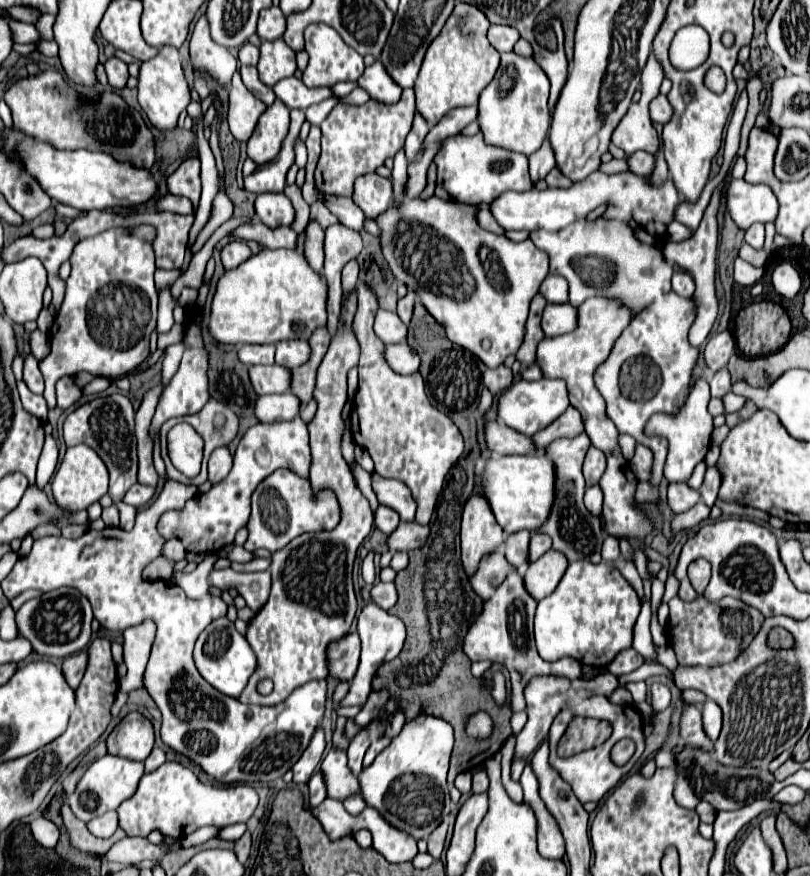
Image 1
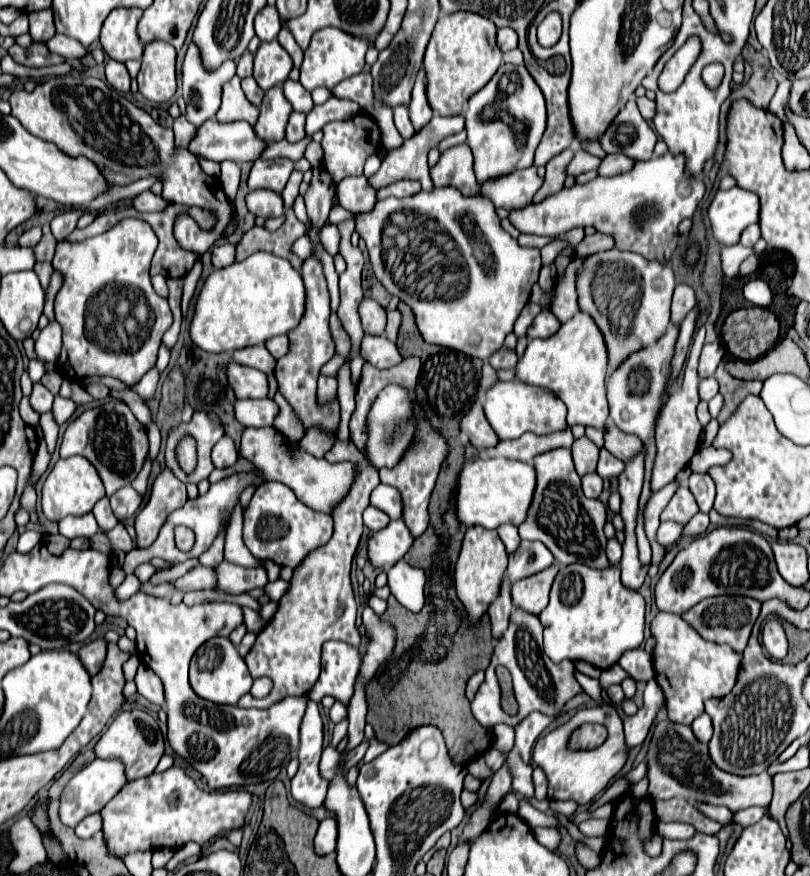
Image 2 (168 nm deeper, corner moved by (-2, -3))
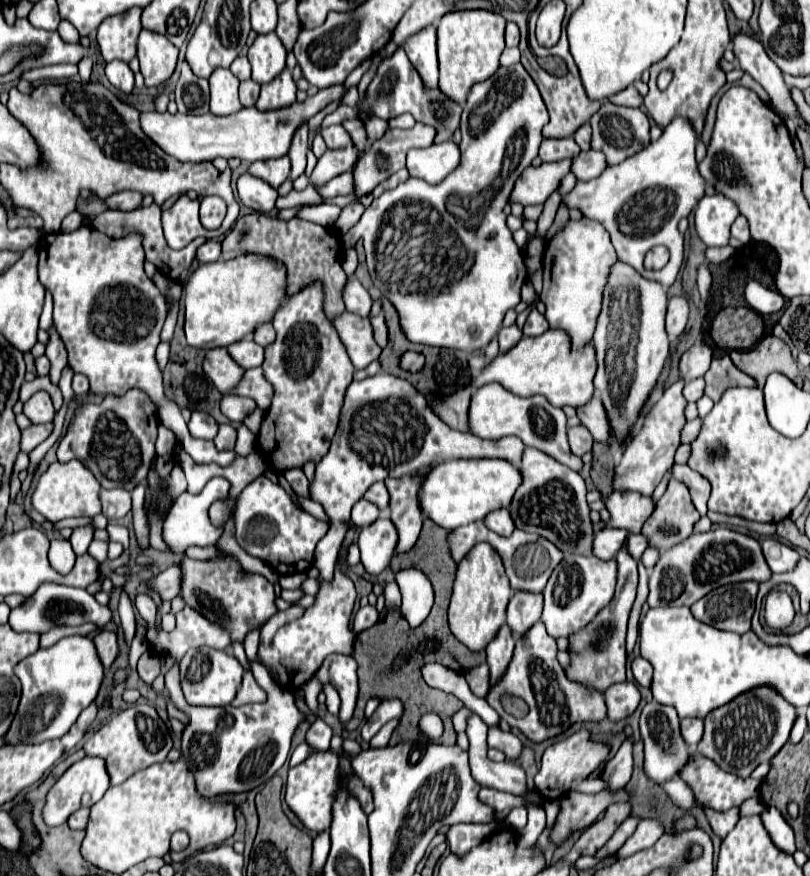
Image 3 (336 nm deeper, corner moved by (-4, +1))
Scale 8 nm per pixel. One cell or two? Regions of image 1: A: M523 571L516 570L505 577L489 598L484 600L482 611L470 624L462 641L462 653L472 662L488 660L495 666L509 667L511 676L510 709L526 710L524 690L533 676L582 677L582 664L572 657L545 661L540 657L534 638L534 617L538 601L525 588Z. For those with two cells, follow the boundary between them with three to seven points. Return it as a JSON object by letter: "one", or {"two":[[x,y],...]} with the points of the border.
{"A":"one"}

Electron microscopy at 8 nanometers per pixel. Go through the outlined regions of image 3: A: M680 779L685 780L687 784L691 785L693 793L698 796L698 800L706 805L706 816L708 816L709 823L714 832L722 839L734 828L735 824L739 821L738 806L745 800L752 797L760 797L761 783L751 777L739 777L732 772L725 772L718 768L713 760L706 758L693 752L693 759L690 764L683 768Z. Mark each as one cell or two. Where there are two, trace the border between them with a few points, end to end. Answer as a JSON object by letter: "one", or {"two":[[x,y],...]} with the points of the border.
{"A":{"two":[[737,807],[724,811],[707,808]]}}

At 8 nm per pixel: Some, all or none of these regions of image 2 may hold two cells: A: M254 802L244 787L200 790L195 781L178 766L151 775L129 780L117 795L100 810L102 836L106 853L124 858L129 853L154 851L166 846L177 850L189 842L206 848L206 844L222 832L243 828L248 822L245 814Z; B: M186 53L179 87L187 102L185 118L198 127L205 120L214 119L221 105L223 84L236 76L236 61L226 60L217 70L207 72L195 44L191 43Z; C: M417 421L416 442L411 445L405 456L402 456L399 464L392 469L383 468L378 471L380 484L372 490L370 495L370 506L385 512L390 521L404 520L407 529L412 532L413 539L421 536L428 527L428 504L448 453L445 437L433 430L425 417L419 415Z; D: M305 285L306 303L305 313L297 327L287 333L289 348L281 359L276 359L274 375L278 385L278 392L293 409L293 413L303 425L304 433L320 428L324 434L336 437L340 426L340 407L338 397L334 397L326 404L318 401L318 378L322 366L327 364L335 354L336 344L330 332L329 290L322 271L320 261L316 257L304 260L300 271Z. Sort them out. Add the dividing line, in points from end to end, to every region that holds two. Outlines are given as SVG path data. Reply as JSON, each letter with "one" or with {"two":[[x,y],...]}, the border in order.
{"A":"one","B":"one","C":{"two":[[380,483],[390,485],[399,493],[402,503],[402,518]]},"D":"one"}

